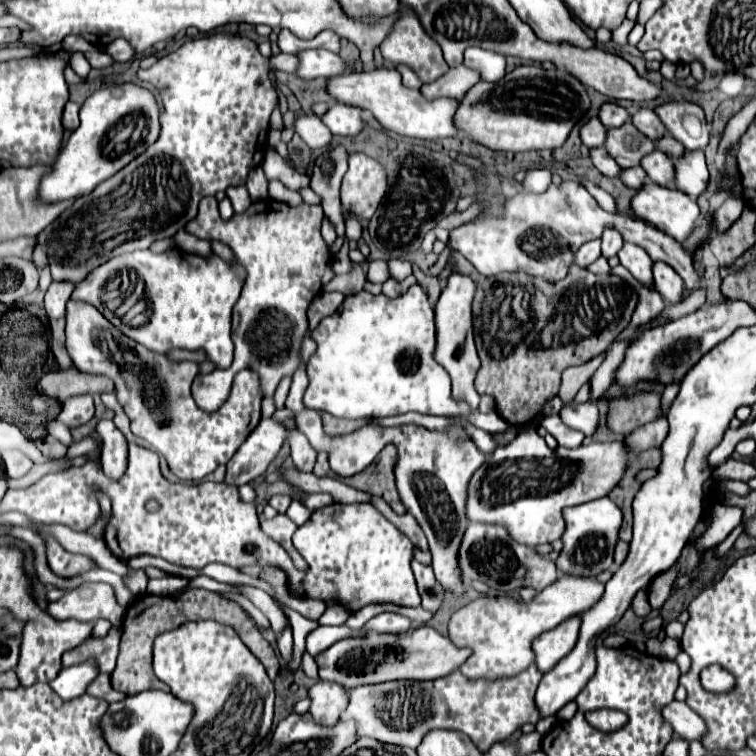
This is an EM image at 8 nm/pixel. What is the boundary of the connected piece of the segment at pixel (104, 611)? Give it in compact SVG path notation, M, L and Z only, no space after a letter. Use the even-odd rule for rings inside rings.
M89 583L79 585L65 593L59 601L49 603L49 615L55 619L77 619L77 621L97 621L109 619L113 625L123 623L125 609L117 605L113 597L113 589L105 583Z

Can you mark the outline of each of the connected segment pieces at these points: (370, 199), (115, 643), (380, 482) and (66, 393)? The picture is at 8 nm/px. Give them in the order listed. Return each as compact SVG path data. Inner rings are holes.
M365 153L349 155L349 169L341 185L341 203L359 219L371 219L387 189L383 167Z
M112 626L109 633L105 637L89 637L89 641L85 641L85 645L77 645L77 649L65 651L63 663L67 667L77 665L89 657L95 657L99 661L101 671L113 671L115 669L115 659L117 659L117 651L119 651L122 629Z
M387 445L367 469L363 469L361 473L355 473L351 477L339 477L339 479L345 485L351 485L351 487L355 487L359 491L383 497L387 501L387 505L397 515L403 515L405 507L401 505L401 499L399 499L397 487L395 487L395 475L393 475L395 459L397 459L395 447Z
M75 367L63 369L63 371L53 371L43 375L37 381L37 389L41 389L45 395L55 397L57 401L65 401L73 395L95 395L95 393L109 393L113 391L113 381L109 377L93 375L93 373L81 373Z

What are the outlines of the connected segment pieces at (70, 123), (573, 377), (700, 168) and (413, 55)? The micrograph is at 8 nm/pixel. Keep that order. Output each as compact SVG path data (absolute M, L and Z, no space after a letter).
M69 101L69 103L65 105L65 113L63 113L63 125L65 125L67 135L69 135L73 129L77 129L77 125L79 125L79 105L77 105L77 103Z
M599 355L599 357L591 359L591 361L585 363L585 365L569 367L569 369L563 371L563 375L561 375L561 389L559 389L559 393L557 393L563 403L571 401L571 399L577 395L579 387L581 387L587 379L591 379L591 375L597 371L597 367L601 365L603 359L605 359L605 355Z
M687 151L681 161L675 161L675 187L689 197L697 199L709 181L709 171L705 165L703 151Z
M405 7L401 9L401 15L395 21L389 37L381 43L381 53L383 53L383 57L387 61L393 61L395 65L403 63L403 65L411 67L421 77L423 83L431 83L431 81L435 81L437 77L441 77L441 75L445 75L449 71L449 65L445 63L443 53L441 53L441 47L437 45L437 41L433 41L425 33L425 29L421 27L417 15L411 9L405 9Z

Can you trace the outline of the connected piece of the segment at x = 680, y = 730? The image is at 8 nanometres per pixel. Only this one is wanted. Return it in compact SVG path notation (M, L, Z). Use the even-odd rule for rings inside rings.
M671 701L669 705L665 705L665 709L661 709L661 715L665 717L665 721L669 721L673 731L687 741L701 739L707 731L703 719L683 701Z

